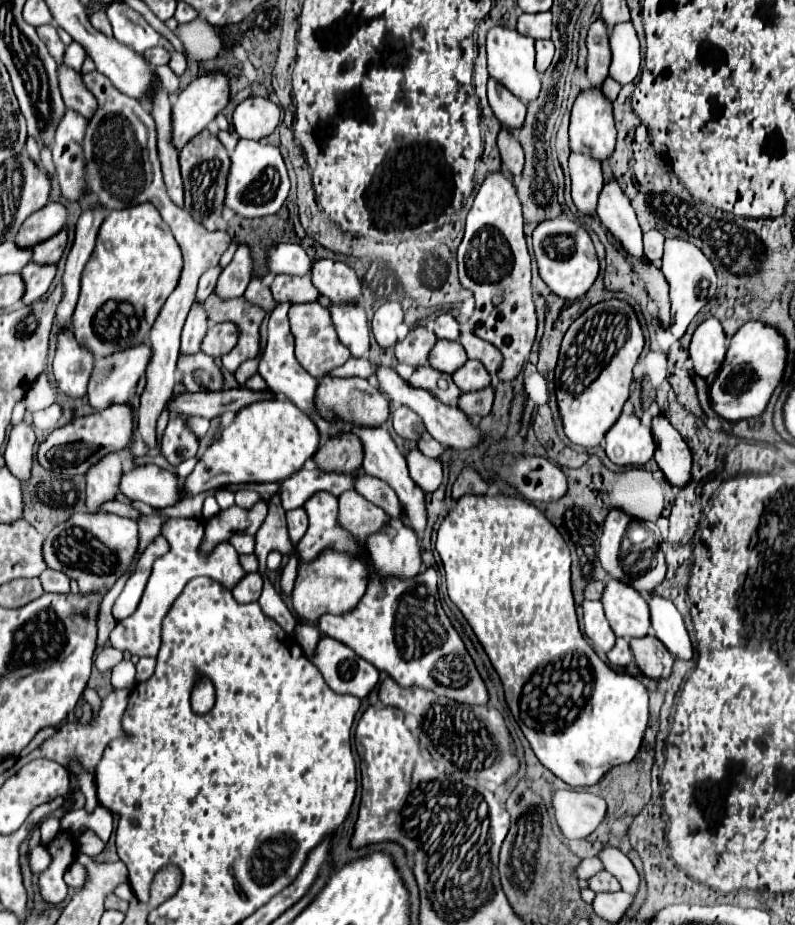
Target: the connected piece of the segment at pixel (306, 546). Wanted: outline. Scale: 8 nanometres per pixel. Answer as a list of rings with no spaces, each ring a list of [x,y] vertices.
[[[317,491],[303,505],[309,517],[309,529],[305,537],[299,541],[297,553],[301,561],[311,561],[327,547],[357,551],[357,545],[349,533],[343,533],[339,525],[335,525],[337,517],[337,497],[325,491]]]

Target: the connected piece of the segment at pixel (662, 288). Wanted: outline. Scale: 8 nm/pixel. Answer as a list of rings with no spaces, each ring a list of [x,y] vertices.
[[[635,263],[633,269],[639,275],[639,279],[645,283],[645,289],[647,289],[649,297],[657,303],[659,319],[663,321],[663,327],[667,329],[667,325],[669,325],[669,305],[667,305],[667,283],[663,281],[663,275],[651,263],[647,263],[647,265]]]

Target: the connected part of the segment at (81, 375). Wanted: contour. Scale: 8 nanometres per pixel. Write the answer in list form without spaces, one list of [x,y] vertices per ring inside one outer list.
[[[71,327],[59,333],[57,341],[57,353],[53,359],[53,373],[57,379],[57,387],[67,397],[85,397],[87,393],[87,381],[91,375],[91,363],[93,357],[83,349],[73,333]]]

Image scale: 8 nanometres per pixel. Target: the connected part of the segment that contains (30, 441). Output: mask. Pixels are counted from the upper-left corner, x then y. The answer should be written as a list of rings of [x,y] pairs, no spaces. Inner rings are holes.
[[[19,423],[11,429],[5,447],[5,465],[21,481],[31,479],[31,467],[35,461],[35,433],[27,423]]]

